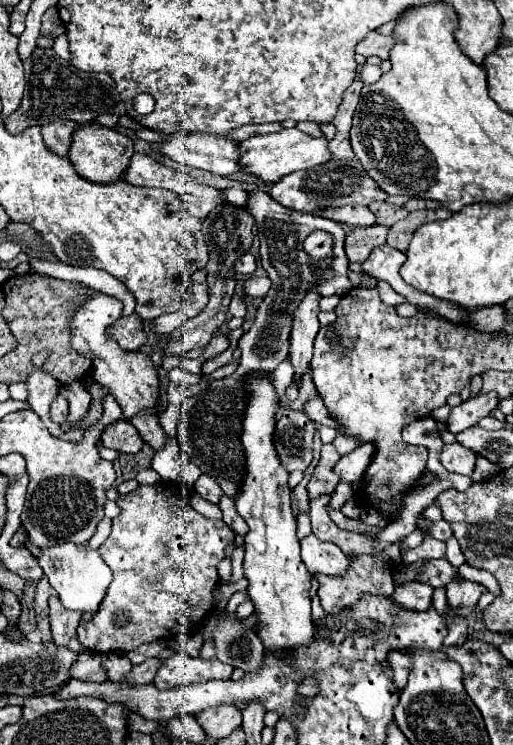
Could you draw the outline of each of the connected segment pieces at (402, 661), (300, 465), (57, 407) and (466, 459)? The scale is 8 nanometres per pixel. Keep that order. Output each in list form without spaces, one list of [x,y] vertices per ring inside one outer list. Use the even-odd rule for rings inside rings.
[[[389,653],[389,665],[393,665],[393,673],[395,673],[397,685],[403,691],[405,685],[407,685],[411,667],[413,667],[413,659],[409,655],[405,655],[405,653]]]
[[[281,409],[275,429],[275,445],[285,469],[307,469],[313,461],[313,435],[315,425],[303,411]]]
[[[57,395],[55,401],[51,403],[51,419],[53,419],[55,423],[65,423],[65,421],[67,421],[67,413],[69,413],[67,409],[69,409],[69,407],[67,407],[65,397]]]
[[[459,443],[445,445],[441,453],[441,463],[447,471],[461,473],[461,475],[471,475],[475,469],[475,453],[465,449]]]

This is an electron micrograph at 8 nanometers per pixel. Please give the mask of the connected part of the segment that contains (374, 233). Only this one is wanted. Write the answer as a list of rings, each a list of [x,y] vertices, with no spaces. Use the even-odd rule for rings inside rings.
[[[374,225],[353,230],[345,237],[345,253],[349,261],[363,263],[371,251],[379,245],[385,245],[388,227]]]

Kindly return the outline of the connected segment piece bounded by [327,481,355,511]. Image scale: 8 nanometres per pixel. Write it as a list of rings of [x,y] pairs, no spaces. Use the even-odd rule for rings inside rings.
[[[339,481],[335,493],[331,495],[331,501],[329,501],[329,505],[327,505],[327,511],[341,511],[343,503],[349,501],[349,497],[353,497],[353,493],[355,493],[355,491],[353,491],[353,485],[349,485],[349,483],[345,483],[345,481]]]

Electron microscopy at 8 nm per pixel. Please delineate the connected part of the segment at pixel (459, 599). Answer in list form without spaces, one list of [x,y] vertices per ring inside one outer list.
[[[451,581],[445,585],[446,598],[450,607],[458,609],[463,606],[474,606],[477,604],[481,593],[487,593],[487,587],[475,581]]]

